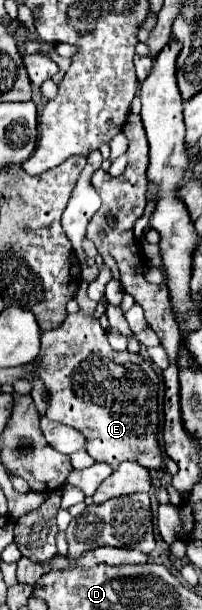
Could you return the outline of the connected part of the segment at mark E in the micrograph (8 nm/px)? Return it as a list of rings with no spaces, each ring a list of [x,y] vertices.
[[[82,281],[76,293],[80,305],[78,313],[66,317],[66,321],[42,335],[42,351],[36,365],[36,375],[44,381],[50,407],[46,417],[64,425],[78,429],[86,435],[86,451],[96,461],[104,461],[110,467],[118,467],[122,461],[136,461],[150,471],[158,471],[162,465],[162,451],[158,447],[156,429],[158,429],[158,375],[152,365],[142,357],[130,351],[114,351],[108,343],[106,331],[100,327],[98,319],[92,317],[96,301],[88,297],[88,283]]]

